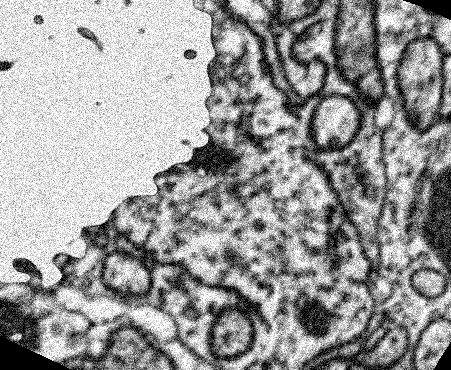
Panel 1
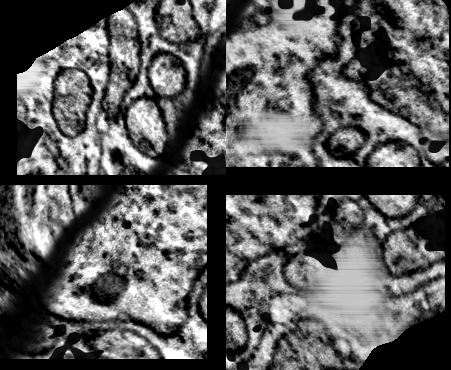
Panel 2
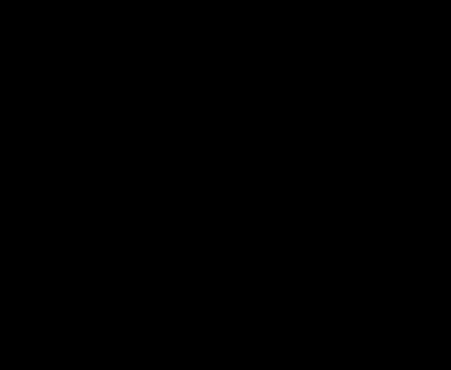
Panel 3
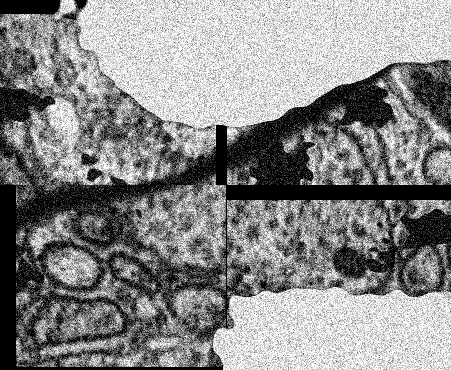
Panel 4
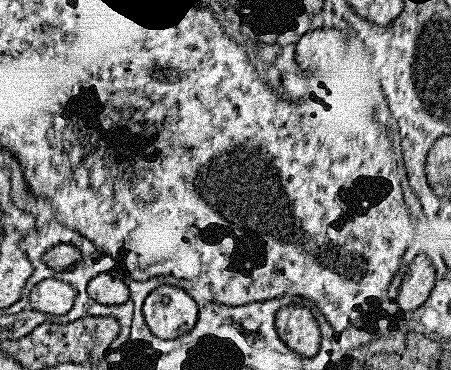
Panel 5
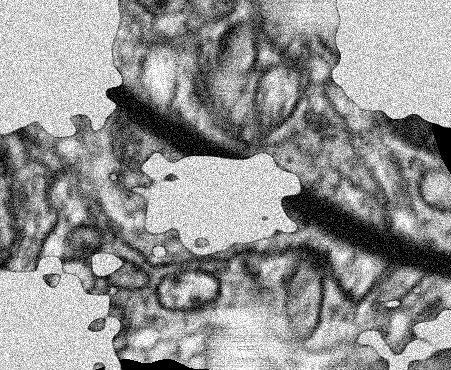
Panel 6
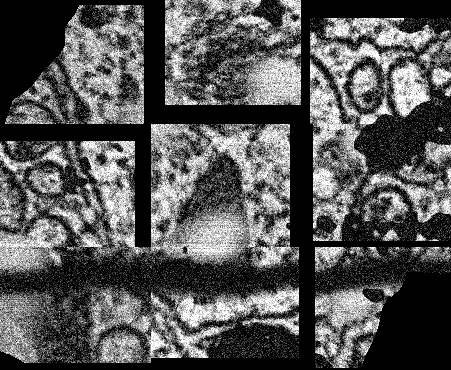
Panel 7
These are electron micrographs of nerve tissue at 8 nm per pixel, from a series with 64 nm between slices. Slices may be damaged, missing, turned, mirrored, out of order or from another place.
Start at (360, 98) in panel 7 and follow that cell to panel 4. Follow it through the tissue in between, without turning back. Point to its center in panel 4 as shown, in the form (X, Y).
(98, 228)

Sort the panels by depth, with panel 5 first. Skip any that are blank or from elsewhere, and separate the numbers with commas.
5, 7, 6, 1, 2, 4

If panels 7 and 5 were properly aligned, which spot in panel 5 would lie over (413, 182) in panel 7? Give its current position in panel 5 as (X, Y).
(131, 321)

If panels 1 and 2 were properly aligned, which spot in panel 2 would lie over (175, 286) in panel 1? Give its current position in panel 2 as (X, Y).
(259, 276)

